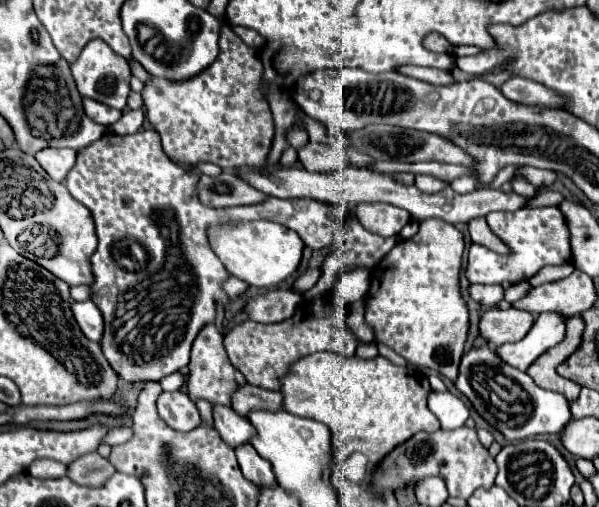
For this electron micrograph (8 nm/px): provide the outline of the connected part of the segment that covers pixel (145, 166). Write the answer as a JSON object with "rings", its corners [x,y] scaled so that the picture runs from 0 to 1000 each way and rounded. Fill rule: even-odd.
{"rings":[[[234,256],[217,268],[177,260],[167,276],[150,284],[150,292],[130,300],[130,316],[114,339],[110,371],[130,398],[137,398],[154,418],[164,462],[164,489],[150,509],[160,552],[150,568],[154,596],[167,607],[174,623],[174,663],[167,682],[184,722],[197,734],[200,746],[214,753],[267,750],[307,726],[317,714],[317,686],[337,643],[357,639],[361,604],[381,604],[384,588],[374,580],[371,560],[384,548],[384,540],[351,485],[347,450],[374,438],[451,434],[491,454],[511,485],[534,493],[558,477],[558,462],[571,454],[571,442],[578,434],[578,402],[561,406],[558,418],[554,402],[501,391],[447,391],[441,402],[357,414],[331,394],[331,355],[331,327],[311,335],[290,323],[274,304],[260,256]]]}

